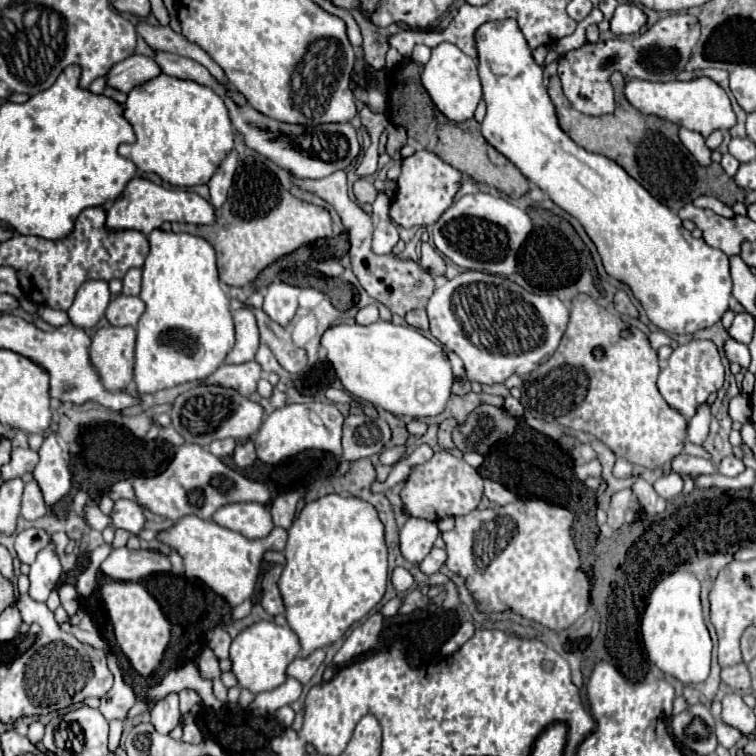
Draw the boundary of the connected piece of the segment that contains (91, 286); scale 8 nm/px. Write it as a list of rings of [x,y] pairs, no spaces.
[[[90,279],[82,283],[72,307],[68,309],[72,325],[78,325],[82,329],[94,327],[98,319],[104,315],[108,303],[110,303],[110,289],[106,281]]]

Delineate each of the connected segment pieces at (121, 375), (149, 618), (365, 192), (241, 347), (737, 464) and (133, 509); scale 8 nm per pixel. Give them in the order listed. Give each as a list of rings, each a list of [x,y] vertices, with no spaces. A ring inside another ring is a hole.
[[[100,327],[90,345],[90,363],[108,391],[122,391],[132,381],[134,327]]]
[[[100,577],[100,593],[106,603],[110,621],[116,631],[116,641],[122,653],[130,659],[138,675],[150,677],[154,669],[160,665],[160,659],[170,641],[170,623],[166,621],[160,605],[140,583],[110,581],[106,577]]]
[[[360,177],[360,179],[354,183],[354,195],[356,195],[358,203],[372,203],[372,201],[376,199],[376,187],[372,185],[370,179]]]
[[[242,307],[232,313],[236,325],[236,343],[232,351],[226,355],[226,363],[246,363],[252,361],[258,349],[258,327],[252,311]]]
[[[728,455],[726,459],[722,459],[722,463],[720,463],[720,467],[718,467],[718,473],[728,475],[728,477],[736,477],[736,475],[742,473],[744,469],[746,469],[746,467],[744,467],[742,459],[738,459],[738,457],[734,457],[734,455]]]
[[[118,499],[110,515],[112,515],[112,527],[122,527],[132,533],[144,529],[146,523],[144,507],[136,499]]]

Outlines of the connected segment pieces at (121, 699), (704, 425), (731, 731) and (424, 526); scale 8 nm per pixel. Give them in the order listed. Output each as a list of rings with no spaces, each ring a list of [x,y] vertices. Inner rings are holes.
[[[116,677],[114,687],[100,699],[100,713],[112,721],[112,719],[124,719],[128,709],[136,703],[136,695],[130,685],[122,681],[122,677]]]
[[[704,403],[698,407],[696,415],[688,423],[688,441],[694,445],[702,445],[708,437],[708,425],[710,425],[710,407]]]
[[[722,721],[716,723],[716,737],[718,737],[718,743],[724,745],[726,749],[734,747],[738,743],[738,739],[742,737],[742,733],[738,733],[738,729],[730,727],[730,725],[724,725]]]
[[[410,517],[400,529],[400,551],[410,563],[420,563],[434,547],[440,531],[434,521]]]

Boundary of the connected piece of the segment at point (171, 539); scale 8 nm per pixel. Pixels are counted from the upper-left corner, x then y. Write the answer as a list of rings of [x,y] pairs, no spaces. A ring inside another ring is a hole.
[[[182,517],[174,527],[160,533],[158,539],[178,549],[180,557],[184,559],[188,577],[196,577],[204,581],[210,589],[222,595],[232,607],[252,597],[264,553],[284,551],[286,547],[286,531],[282,527],[274,527],[270,535],[262,539],[248,539],[242,533],[234,533],[232,529],[220,527],[214,521],[204,521],[198,517]]]

